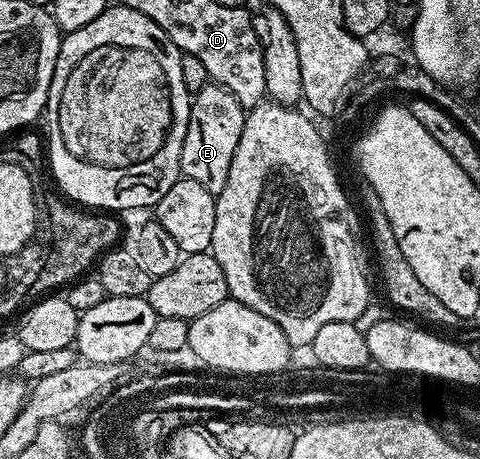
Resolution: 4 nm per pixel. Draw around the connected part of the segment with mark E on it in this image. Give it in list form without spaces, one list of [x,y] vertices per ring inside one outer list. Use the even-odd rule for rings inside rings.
[[[209,82],[200,92],[194,93],[189,126],[181,146],[180,173],[186,179],[201,182],[205,190],[218,194],[229,178],[229,166],[233,166],[233,154],[237,154],[237,142],[241,142],[241,130],[246,121],[247,112],[237,98],[219,84]]]

